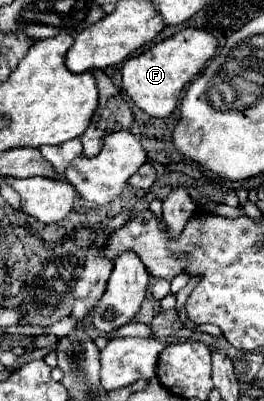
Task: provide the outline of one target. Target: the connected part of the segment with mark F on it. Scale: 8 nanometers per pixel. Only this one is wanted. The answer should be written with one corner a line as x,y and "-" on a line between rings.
187,27
179,31
177,35
145,49
141,55
127,59
127,63
121,69
121,85
123,91
133,99
137,107
141,107
147,115
151,117
169,117
181,97
183,87
201,71
201,67
215,55
217,51
217,37
201,31

